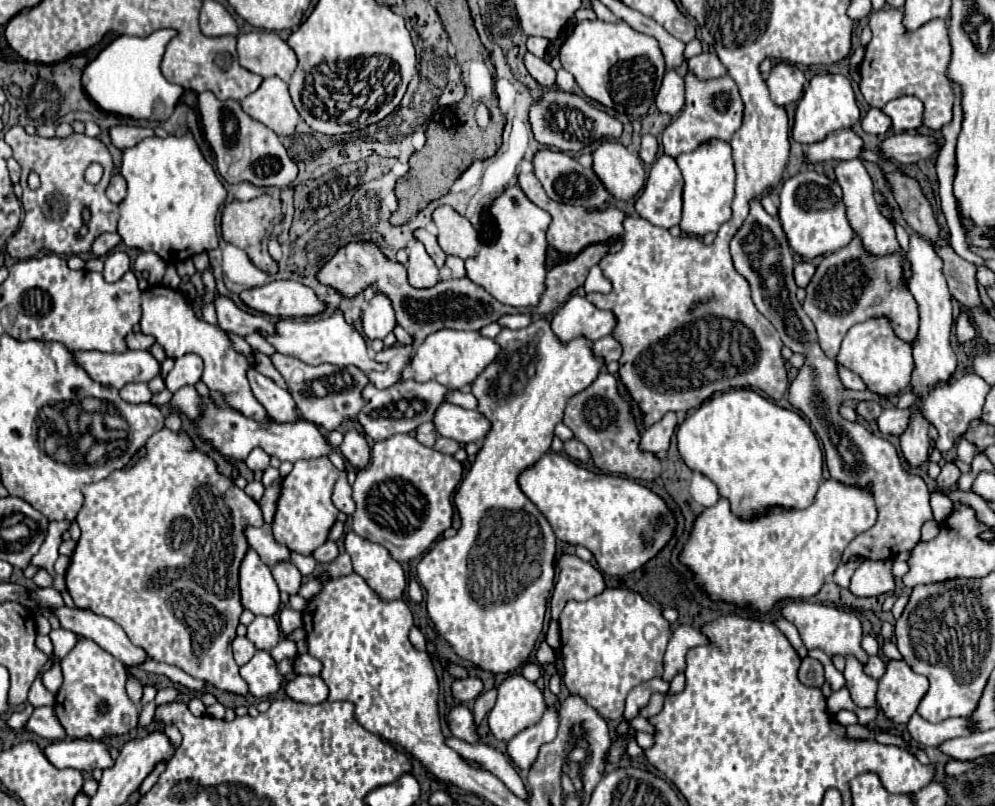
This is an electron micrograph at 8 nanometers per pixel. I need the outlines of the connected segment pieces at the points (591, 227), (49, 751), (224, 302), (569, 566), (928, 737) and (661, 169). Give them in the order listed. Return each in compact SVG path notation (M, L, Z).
M520 173L518 175L518 185L522 187L522 191L526 193L526 197L536 203L538 207L546 209L550 215L552 215L552 223L546 231L546 241L550 247L554 247L556 251L564 253L564 255L578 255L584 247L592 245L592 243L606 243L606 241L612 241L622 237L624 235L624 219L626 219L626 213L616 209L616 207L606 207L606 209L594 209L594 211L588 211L580 205L562 205L562 203L556 203L552 201L540 181L532 175L532 173Z
M64 739L54 741L44 747L46 759L58 769L78 769L78 771L92 771L92 769L106 769L112 767L112 757L102 741L94 739Z
M216 295L214 307L216 307L216 313L218 313L218 325L226 331L232 331L240 337L250 335L258 329L262 329L266 333L274 333L274 323L270 323L268 319L264 319L258 313L242 311L230 297Z
M558 555L556 561L560 565L560 575L550 599L552 619L558 619L566 601L588 601L606 589L602 573L592 563L586 563L576 555Z
M914 713L910 717L906 729L908 729L910 739L918 745L924 745L924 747L926 745L936 747L938 743L942 743L946 739L972 733L968 719L946 719L940 723L930 723L930 721L922 719L918 713Z
M660 155L636 199L636 213L664 229L678 225L682 211L682 185L676 161L668 155Z

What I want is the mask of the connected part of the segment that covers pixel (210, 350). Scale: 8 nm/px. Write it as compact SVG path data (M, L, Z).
M156 285L148 287L142 293L142 333L152 335L156 343L164 349L166 357L178 359L184 353L196 353L204 361L204 375L202 381L210 391L216 391L224 397L228 407L240 411L242 415L262 421L268 419L266 409L252 397L248 379L246 379L246 369L250 367L248 361L236 353L226 337L226 333L202 319L194 319L194 313L190 311L190 301L176 289Z

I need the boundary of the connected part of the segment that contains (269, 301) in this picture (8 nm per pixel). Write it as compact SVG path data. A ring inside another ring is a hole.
M272 281L246 289L240 293L240 299L248 307L274 317L312 317L326 309L310 287L296 281Z

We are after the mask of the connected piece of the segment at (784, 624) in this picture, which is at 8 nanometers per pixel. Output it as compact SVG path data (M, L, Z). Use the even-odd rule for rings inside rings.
M782 617L776 621L776 625L778 625L778 629L780 629L788 639L790 639L792 647L796 649L796 653L798 653L800 657L806 657L806 647L804 647L804 643L802 643L802 639L800 639L796 627L794 627L792 623L788 623L786 619L782 619Z

